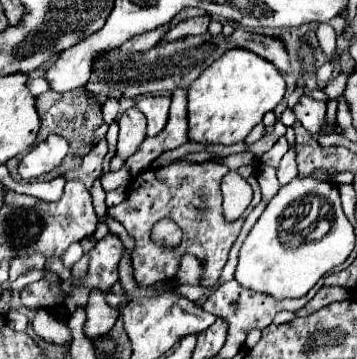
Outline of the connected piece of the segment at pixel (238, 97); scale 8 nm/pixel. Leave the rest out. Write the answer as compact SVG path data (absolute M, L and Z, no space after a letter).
M229 50L215 60L187 88L187 134L189 142L203 146L235 144L243 140L285 94L285 80L271 62L249 50Z

